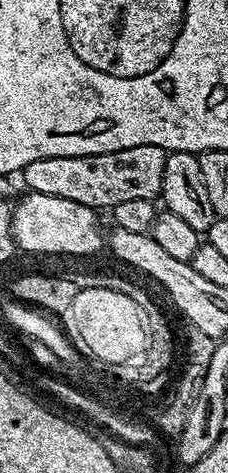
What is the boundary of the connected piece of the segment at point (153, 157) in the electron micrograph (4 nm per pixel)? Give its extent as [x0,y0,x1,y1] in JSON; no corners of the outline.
[24,145,166,210]

